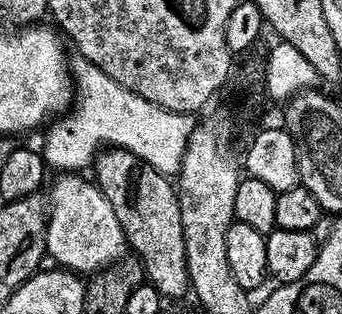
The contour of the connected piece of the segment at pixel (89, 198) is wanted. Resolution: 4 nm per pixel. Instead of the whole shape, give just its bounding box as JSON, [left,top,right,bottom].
[47,175,125,275]

